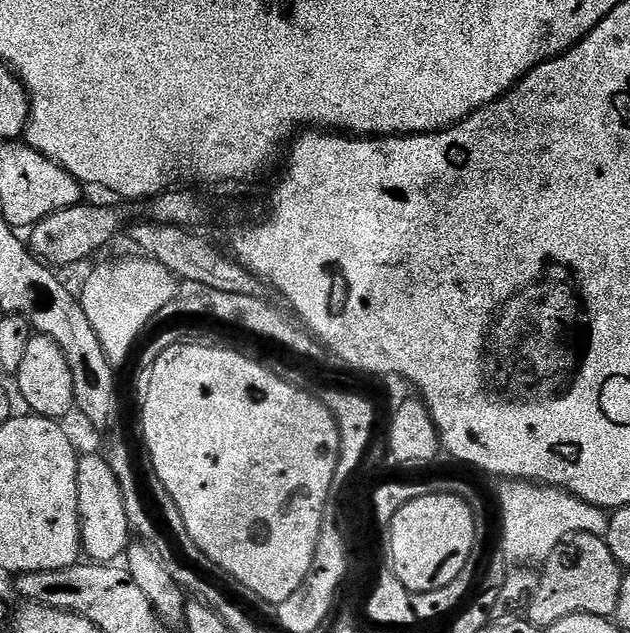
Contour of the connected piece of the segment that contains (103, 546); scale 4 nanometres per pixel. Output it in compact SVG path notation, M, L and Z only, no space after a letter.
M79 456L76 467L76 495L78 519L82 523L83 554L94 563L110 563L121 558L131 544L132 530L128 523L128 511L124 511L120 479L116 479L116 471L112 471L105 456Z

